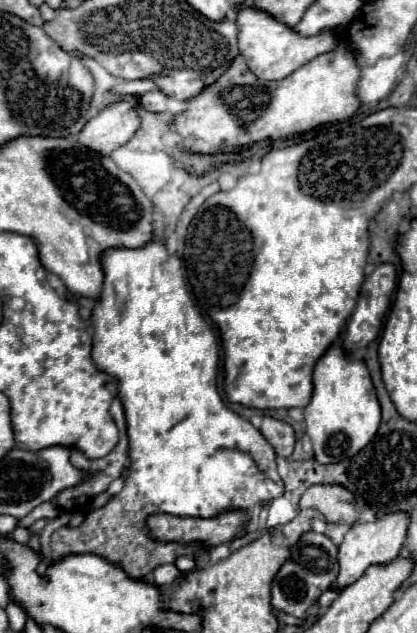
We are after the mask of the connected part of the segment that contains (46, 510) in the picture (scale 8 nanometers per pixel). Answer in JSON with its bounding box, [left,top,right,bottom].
[16,502,58,528]

